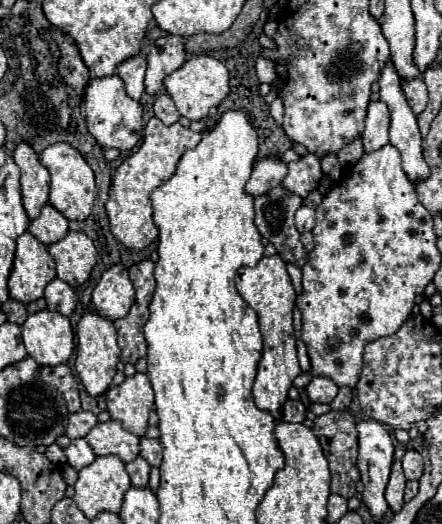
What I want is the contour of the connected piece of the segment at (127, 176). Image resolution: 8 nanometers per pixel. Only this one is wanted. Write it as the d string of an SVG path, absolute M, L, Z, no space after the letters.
M158 118L148 120L144 128L142 146L118 166L112 180L110 198L106 202L110 230L116 236L116 240L122 242L126 248L142 250L158 238L158 228L152 220L154 212L152 212L150 194L154 188L164 184L176 172L176 166L182 154L194 148L200 140L202 140L202 132L192 132L190 128L182 128L178 122L172 126L166 126Z

